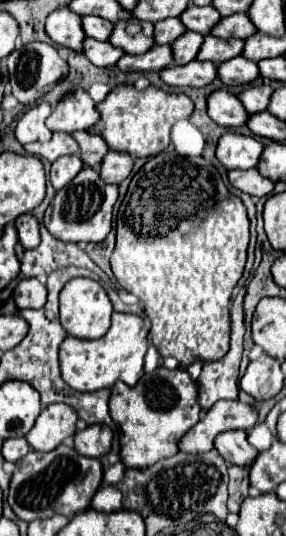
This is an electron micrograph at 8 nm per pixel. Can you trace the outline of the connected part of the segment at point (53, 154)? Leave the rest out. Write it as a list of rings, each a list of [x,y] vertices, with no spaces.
[[[54,133],[48,143],[30,143],[24,149],[26,153],[46,157],[48,161],[56,161],[62,155],[78,155],[78,143],[68,133]]]

